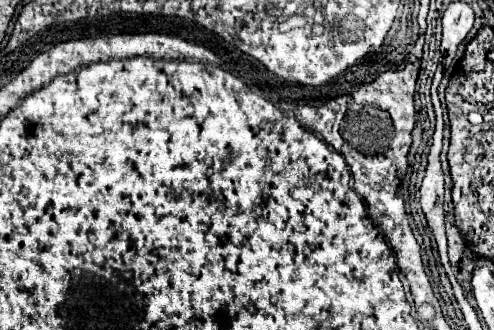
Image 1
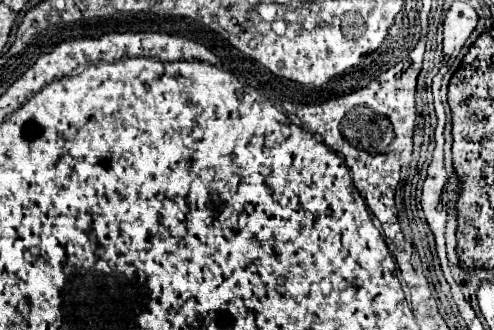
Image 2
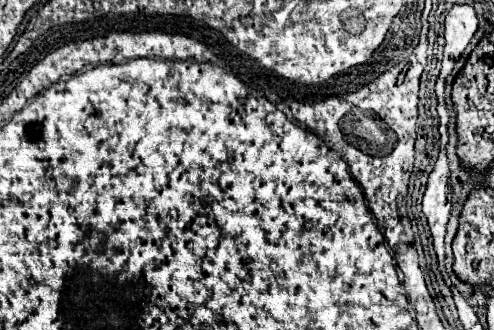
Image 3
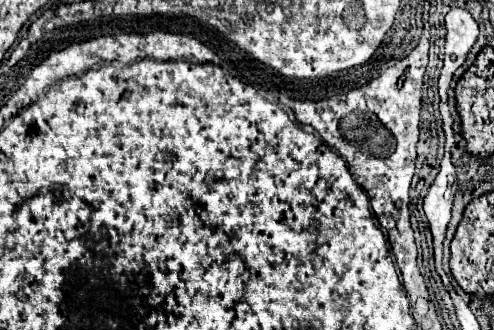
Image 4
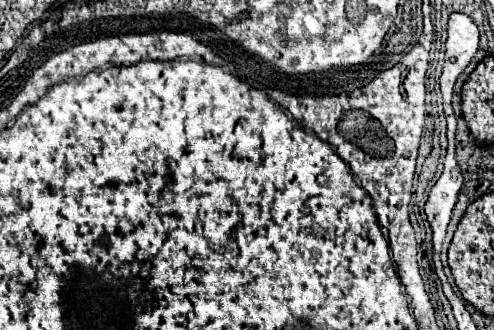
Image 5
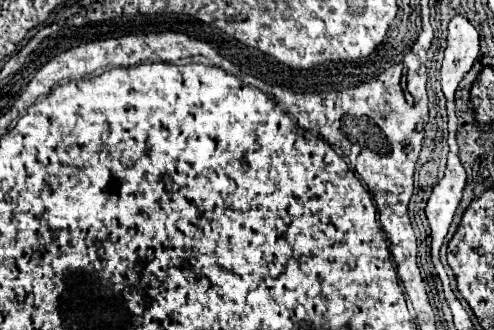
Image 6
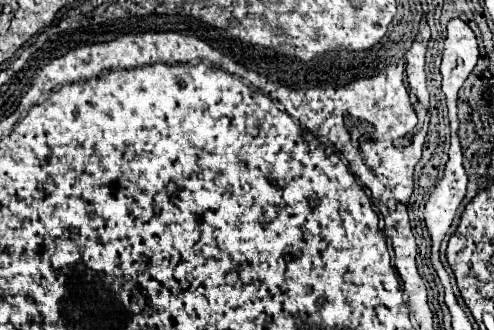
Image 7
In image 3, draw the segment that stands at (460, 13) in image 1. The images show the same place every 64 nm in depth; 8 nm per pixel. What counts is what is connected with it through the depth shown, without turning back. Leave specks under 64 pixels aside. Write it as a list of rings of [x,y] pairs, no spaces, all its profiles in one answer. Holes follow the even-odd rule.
[[[460,4],[460,6],[454,6],[446,14],[444,20],[445,46],[441,71],[454,69],[456,60],[459,60],[465,48],[470,44],[476,30],[478,30],[478,18],[472,6]]]

